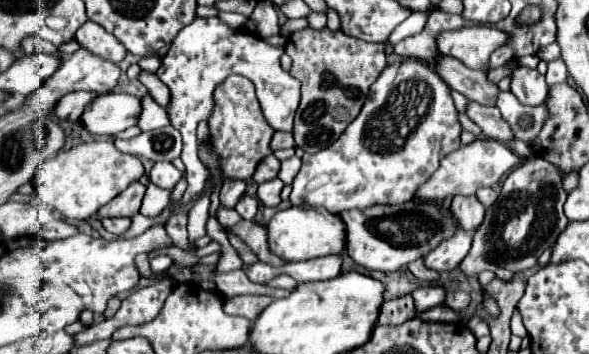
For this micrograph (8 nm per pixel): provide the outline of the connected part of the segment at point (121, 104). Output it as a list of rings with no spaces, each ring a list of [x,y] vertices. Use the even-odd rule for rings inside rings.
[[[109,92],[93,102],[93,108],[85,112],[81,122],[91,134],[117,134],[137,124],[141,114],[141,98]]]

